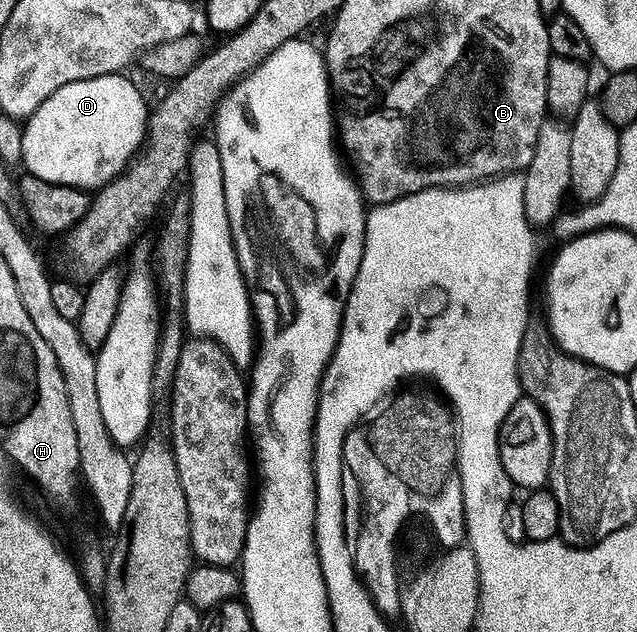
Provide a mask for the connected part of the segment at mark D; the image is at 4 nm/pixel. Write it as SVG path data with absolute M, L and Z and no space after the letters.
M116 74L71 82L55 90L51 98L34 110L32 116L24 121L25 133L21 136L21 152L25 155L30 177L52 184L71 184L75 188L98 190L126 169L146 143L150 109L145 108L136 86L124 78L124 75Z

